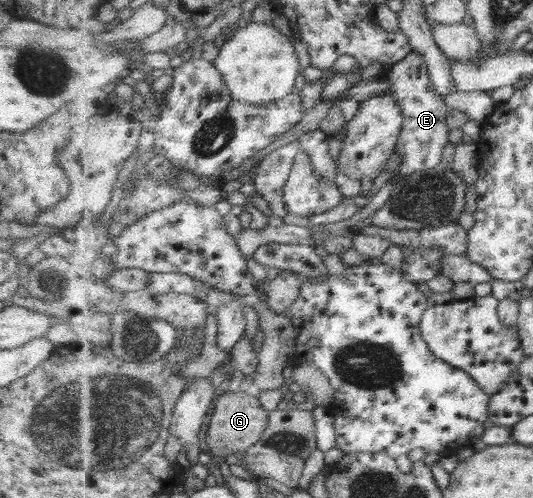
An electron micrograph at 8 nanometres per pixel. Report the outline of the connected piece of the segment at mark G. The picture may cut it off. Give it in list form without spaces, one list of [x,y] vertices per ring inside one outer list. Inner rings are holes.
[[[254,390],[244,393],[228,391],[219,397],[213,407],[214,411],[206,431],[206,443],[209,447],[208,452],[217,457],[233,455],[237,451],[247,451],[262,438],[270,423],[270,412],[263,407]]]

